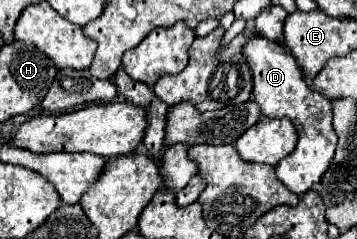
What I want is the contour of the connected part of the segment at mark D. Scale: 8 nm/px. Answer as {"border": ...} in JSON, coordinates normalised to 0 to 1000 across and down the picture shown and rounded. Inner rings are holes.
{"border":[[[717,151],[695,167],[695,192],[683,192],[683,226],[706,276],[711,318],[706,410],[728,435],[739,485],[807,494],[829,527],[835,611],[812,653],[784,669],[784,686],[773,695],[773,728],[807,795],[846,820],[874,787],[874,770],[896,762],[902,728],[924,703],[941,628],[941,552],[930,544],[930,435],[919,410],[908,418],[902,393],[885,393],[863,368],[840,276],[790,184]]]}

